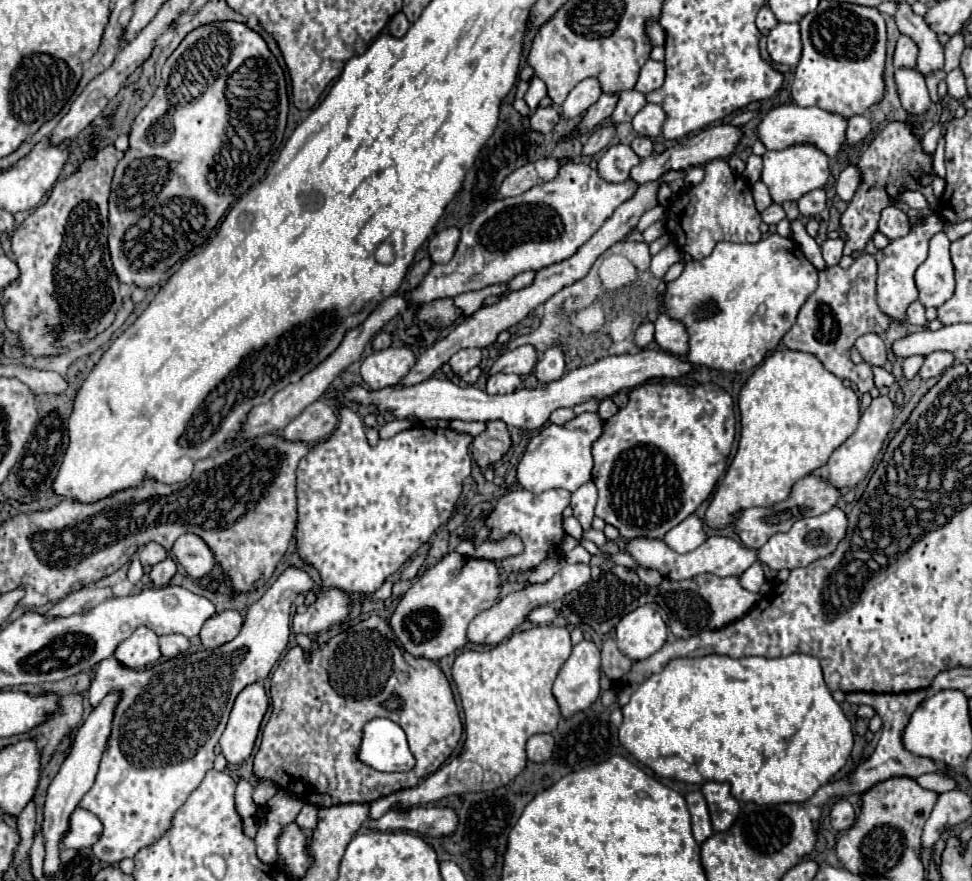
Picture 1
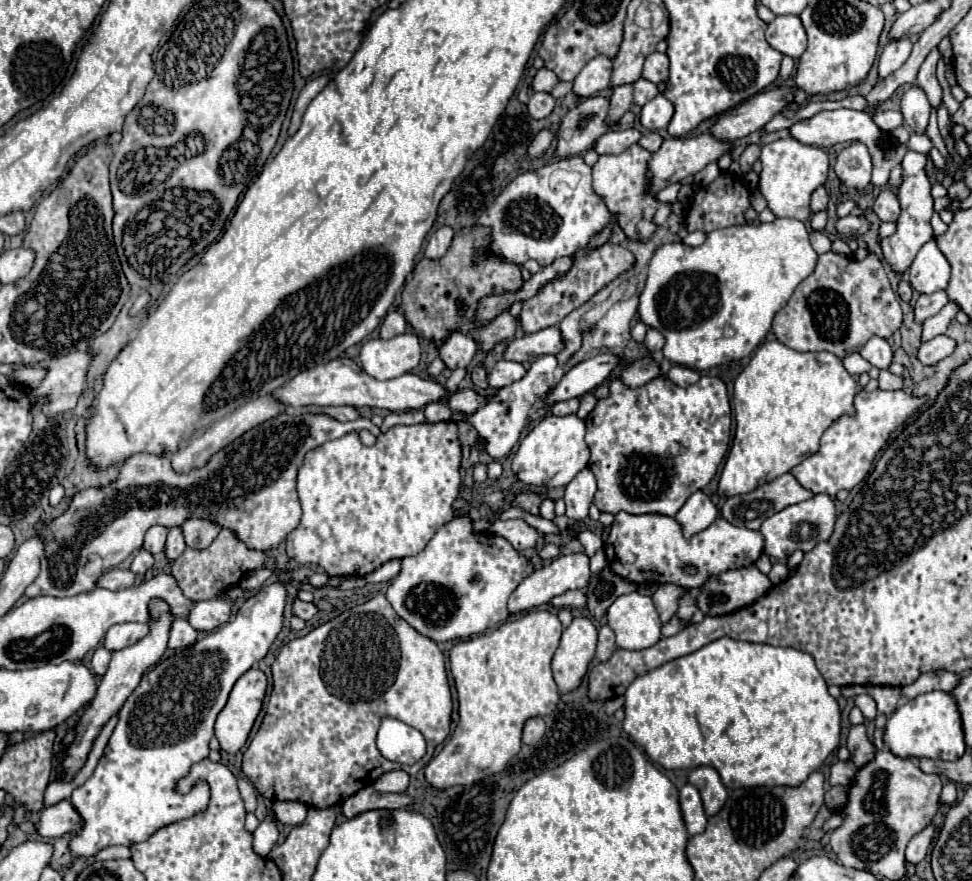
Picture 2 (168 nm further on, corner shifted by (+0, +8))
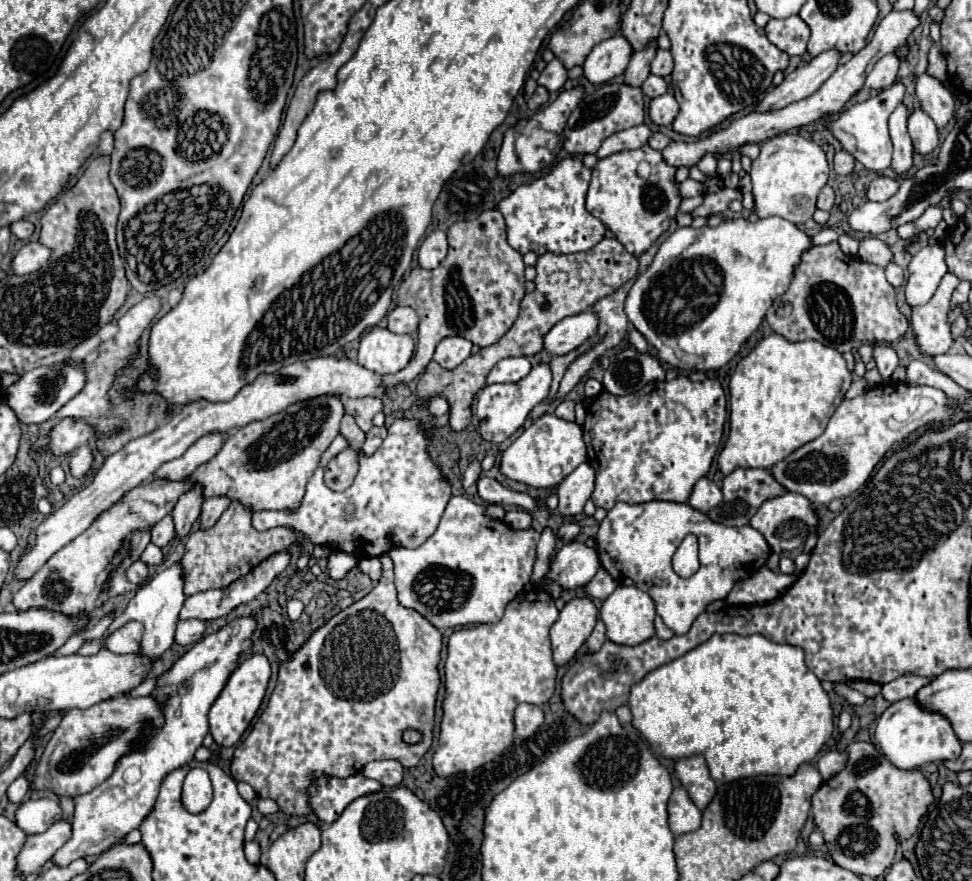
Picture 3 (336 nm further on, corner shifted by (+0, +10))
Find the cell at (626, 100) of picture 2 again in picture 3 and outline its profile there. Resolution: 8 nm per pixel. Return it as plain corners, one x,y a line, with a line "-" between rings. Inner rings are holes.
653,42
647,50
635,52
631,56
631,62
625,70
625,84
633,86
633,88
639,88
645,82
645,78
649,76
649,64
655,58
655,50
657,50
657,44

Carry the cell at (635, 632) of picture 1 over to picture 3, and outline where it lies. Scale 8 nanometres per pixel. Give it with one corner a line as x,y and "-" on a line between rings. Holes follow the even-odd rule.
617,586
615,592
601,606
601,620
607,626
607,638
615,644
637,646
655,636
655,602
651,596
635,586

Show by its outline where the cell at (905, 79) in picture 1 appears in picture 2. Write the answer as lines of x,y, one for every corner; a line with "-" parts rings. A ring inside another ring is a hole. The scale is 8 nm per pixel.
917,86
905,92
901,100
901,114
903,114
903,124
915,132
915,134
925,134
929,114
931,114
931,104
925,96
925,92

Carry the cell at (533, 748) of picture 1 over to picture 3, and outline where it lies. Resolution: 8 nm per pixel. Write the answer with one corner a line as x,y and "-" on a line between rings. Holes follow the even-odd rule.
519,704
515,710
515,734
529,738
543,724
543,710
531,704

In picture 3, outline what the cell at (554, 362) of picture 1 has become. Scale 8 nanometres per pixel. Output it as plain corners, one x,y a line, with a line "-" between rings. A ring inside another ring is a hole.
537,364
533,370
527,374
527,378
515,382
515,384
491,384
485,386
479,394
477,402
477,418
479,418
479,432
483,440
491,444
501,444
509,436
513,436
527,420
529,412
547,398
551,386
551,368
549,364

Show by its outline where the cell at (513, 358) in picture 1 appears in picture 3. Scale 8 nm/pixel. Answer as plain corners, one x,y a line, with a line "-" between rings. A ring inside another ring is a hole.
591,310
563,318
545,334
543,350
551,352
553,356
567,354
577,346
581,346
589,336
593,336
595,330
597,330
597,316

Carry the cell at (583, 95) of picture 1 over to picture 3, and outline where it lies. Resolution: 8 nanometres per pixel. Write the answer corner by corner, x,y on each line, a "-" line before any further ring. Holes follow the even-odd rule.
621,34
599,42
583,64
585,78
591,84
605,84
605,82
613,80
615,76
625,72
631,54
633,54
633,50

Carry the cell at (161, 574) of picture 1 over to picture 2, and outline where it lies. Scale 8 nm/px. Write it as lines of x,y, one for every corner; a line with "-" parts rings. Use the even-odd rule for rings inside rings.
181,526
179,528
171,528
169,534
167,534
167,546
165,546
165,554
169,560
175,560
183,554
185,550
185,540
183,540
183,532
181,532

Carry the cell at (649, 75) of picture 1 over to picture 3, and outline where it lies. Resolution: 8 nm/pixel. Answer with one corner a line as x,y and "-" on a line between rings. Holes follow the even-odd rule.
657,50
653,62
651,62
651,74
655,76
663,76
667,78
673,70
673,58
671,58
671,52
669,50

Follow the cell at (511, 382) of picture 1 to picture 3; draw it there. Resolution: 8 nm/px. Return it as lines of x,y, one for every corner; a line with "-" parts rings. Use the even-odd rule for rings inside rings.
523,356
519,358
503,358
499,360
489,376
487,376
487,384
499,384
499,382
519,382
521,378
525,378
531,370
531,362

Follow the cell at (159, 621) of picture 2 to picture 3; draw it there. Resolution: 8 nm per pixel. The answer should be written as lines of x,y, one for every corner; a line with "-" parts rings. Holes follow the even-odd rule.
173,564
171,568
155,574
149,580
149,584
145,584
143,588
137,590
137,594
131,598
127,610
123,612
125,620
137,620
145,626
143,640
139,644
137,654
155,660
167,648
171,648
173,636
175,636
175,626
179,622
179,610
181,610
183,602
185,602
185,594
183,594
183,578
181,578
181,566
179,564

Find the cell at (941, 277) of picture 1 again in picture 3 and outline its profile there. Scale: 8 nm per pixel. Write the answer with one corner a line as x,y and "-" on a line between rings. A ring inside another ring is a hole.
941,244
921,248
909,262
909,278
905,284
905,296
909,306
921,306
931,300
941,278
947,272
945,250

